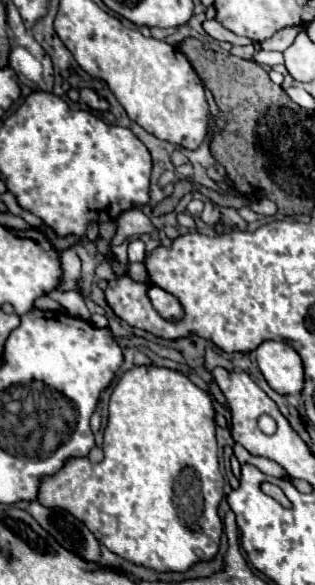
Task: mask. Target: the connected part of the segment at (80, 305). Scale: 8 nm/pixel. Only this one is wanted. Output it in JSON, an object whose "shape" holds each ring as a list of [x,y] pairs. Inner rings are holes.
{"shape":[[[53,290],[53,292],[49,292],[47,296],[53,298],[53,300],[57,300],[57,302],[61,302],[61,306],[65,306],[65,308],[69,310],[69,314],[73,314],[73,316],[77,316],[77,318],[83,318],[83,320],[89,320],[89,310],[87,310],[87,306],[85,306],[81,294],[69,292],[69,294],[63,294],[63,296],[61,296],[57,290]]]}

